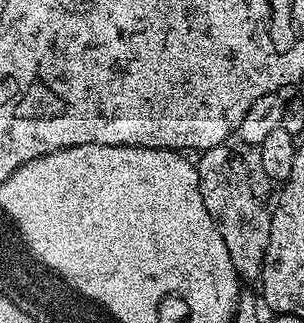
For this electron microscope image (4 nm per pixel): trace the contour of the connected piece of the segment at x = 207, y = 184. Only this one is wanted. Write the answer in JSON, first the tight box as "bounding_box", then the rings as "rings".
{"bounding_box":[195,143,271,282],"rings":[[[225,143],[218,147],[210,147],[199,154],[200,161],[195,162],[198,171],[198,183],[202,203],[206,203],[206,211],[214,219],[218,231],[224,236],[226,251],[230,251],[230,263],[234,263],[234,271],[241,282],[259,282],[260,272],[264,269],[266,259],[266,243],[270,243],[271,212],[265,202],[250,191],[248,164],[243,156]]]}

